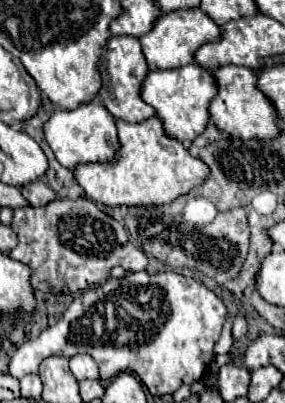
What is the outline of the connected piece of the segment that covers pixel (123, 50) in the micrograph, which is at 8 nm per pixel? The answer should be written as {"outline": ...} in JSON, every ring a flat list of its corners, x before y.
{"outline":[[113,36,109,42,109,48,103,52,101,60,103,60,101,68,105,72,109,72,109,86,99,90,97,100,101,100,115,118,125,120,125,122,143,122,143,120,155,116,155,108,151,108,141,98,141,84,143,84,149,68,147,68,139,40,135,36]]}

